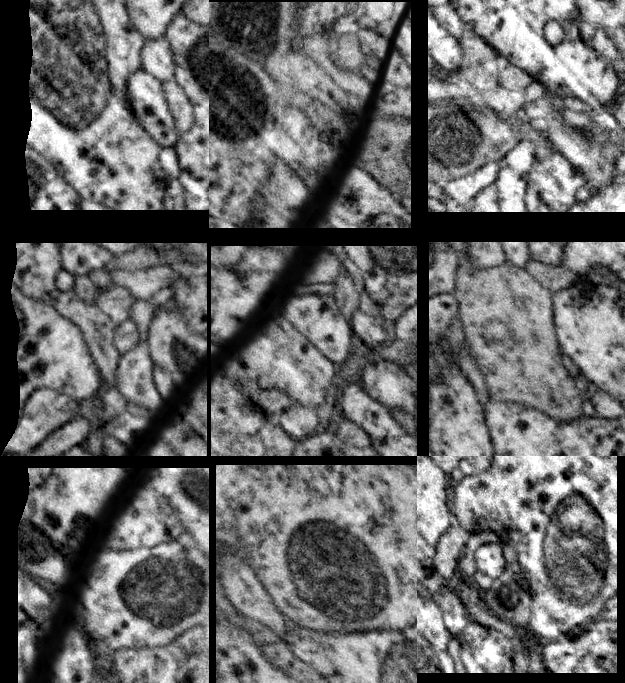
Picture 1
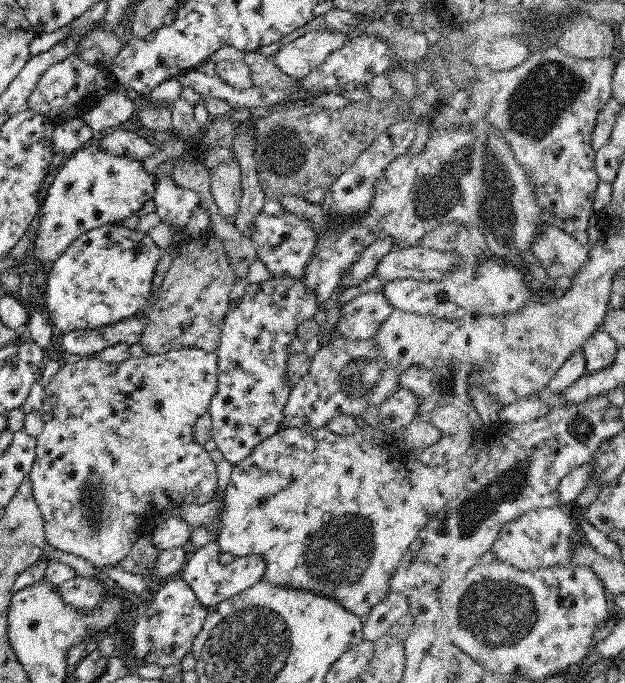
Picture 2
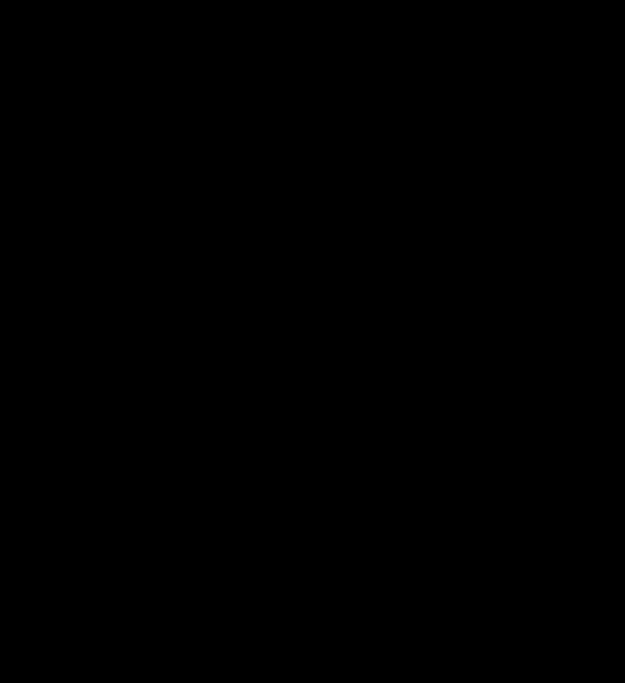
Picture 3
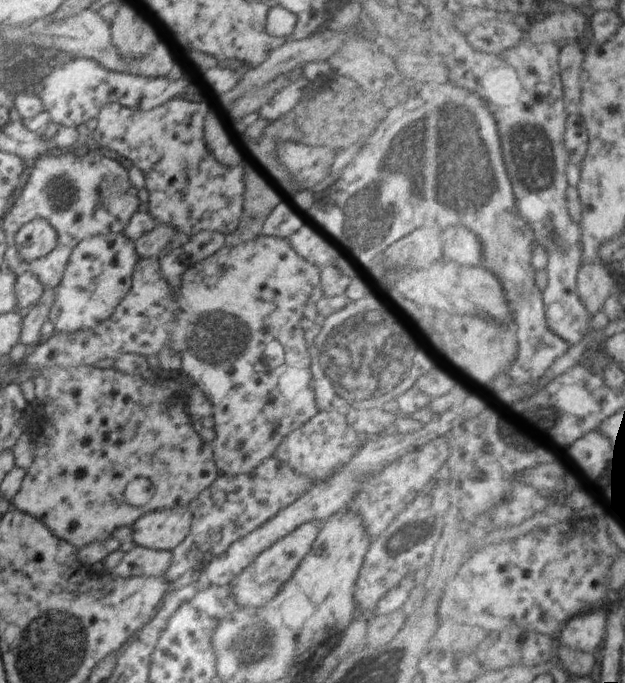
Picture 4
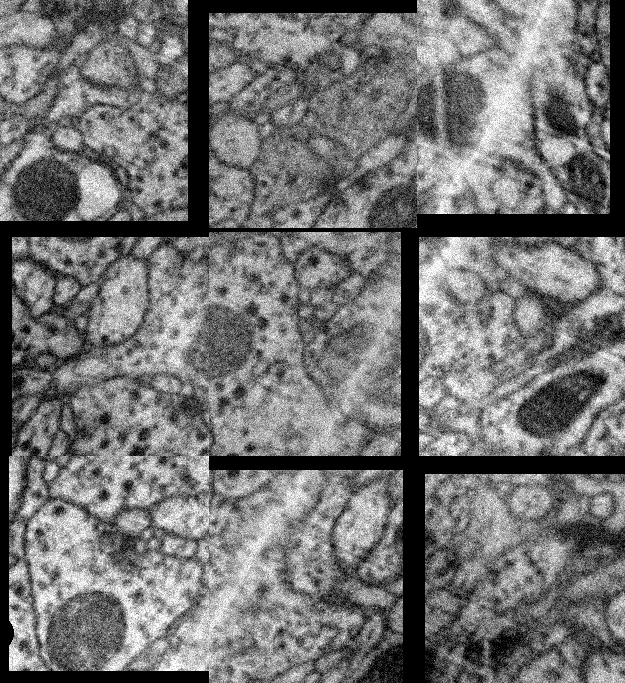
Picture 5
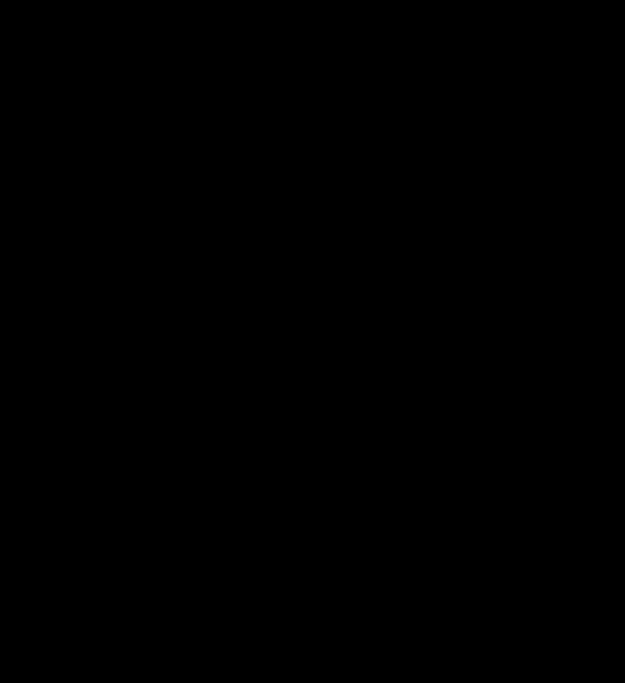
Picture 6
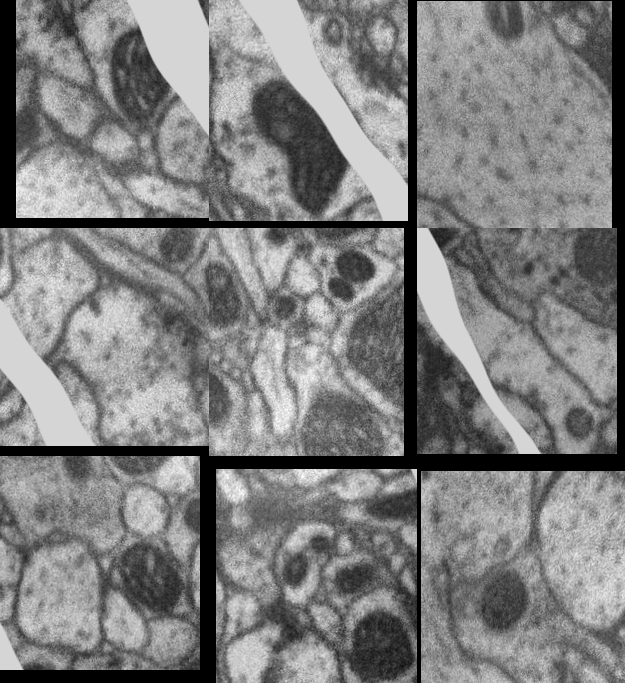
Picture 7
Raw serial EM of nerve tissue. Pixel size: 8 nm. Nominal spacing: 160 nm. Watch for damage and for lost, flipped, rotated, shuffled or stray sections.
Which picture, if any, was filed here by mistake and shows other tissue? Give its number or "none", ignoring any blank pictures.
7

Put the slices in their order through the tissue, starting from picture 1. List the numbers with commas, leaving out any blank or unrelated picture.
1, 2, 4, 5

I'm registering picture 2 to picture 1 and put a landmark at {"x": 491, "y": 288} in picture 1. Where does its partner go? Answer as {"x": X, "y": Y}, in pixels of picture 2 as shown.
{"x": 216, "y": 254}

